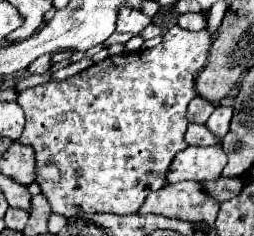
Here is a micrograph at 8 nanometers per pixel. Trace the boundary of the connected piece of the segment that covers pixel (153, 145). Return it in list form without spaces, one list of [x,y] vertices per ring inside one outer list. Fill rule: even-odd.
[[[175,24],[173,28],[167,30],[163,40],[155,48],[109,56],[103,62],[97,62],[97,64],[85,68],[83,72],[79,72],[79,74],[75,74],[75,76],[71,76],[71,78],[67,78],[63,82],[55,82],[51,78],[45,84],[39,84],[39,86],[33,86],[33,88],[17,92],[17,104],[23,108],[25,120],[27,120],[19,142],[25,144],[25,146],[31,146],[35,150],[35,160],[37,160],[37,170],[35,170],[37,178],[35,178],[35,182],[41,186],[41,194],[49,200],[49,206],[51,206],[53,214],[61,214],[65,218],[73,218],[77,214],[135,214],[141,208],[141,204],[145,202],[145,198],[149,196],[149,192],[155,192],[155,190],[165,186],[165,174],[167,174],[169,164],[173,162],[177,152],[187,148],[187,144],[183,142],[183,134],[185,134],[187,124],[189,124],[189,120],[187,120],[187,104],[197,96],[195,80],[197,80],[197,74],[207,64],[211,40],[213,38],[209,36],[207,30],[191,32],[191,30],[179,28]]]

